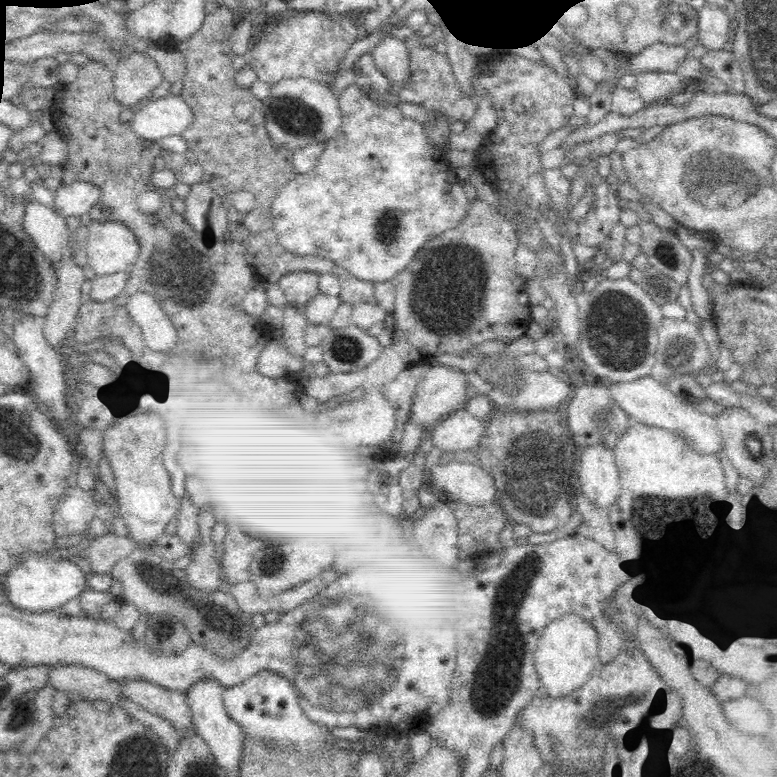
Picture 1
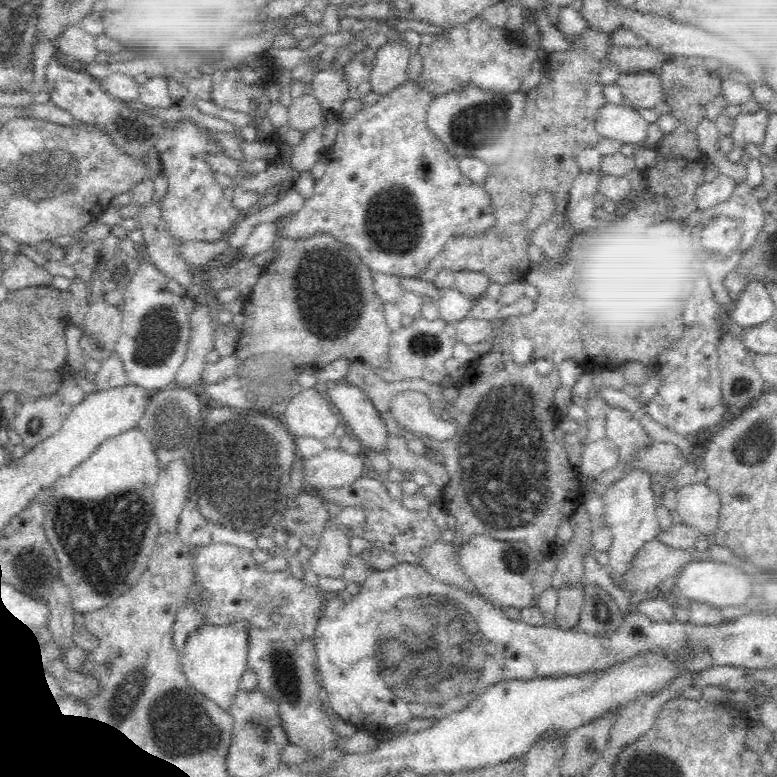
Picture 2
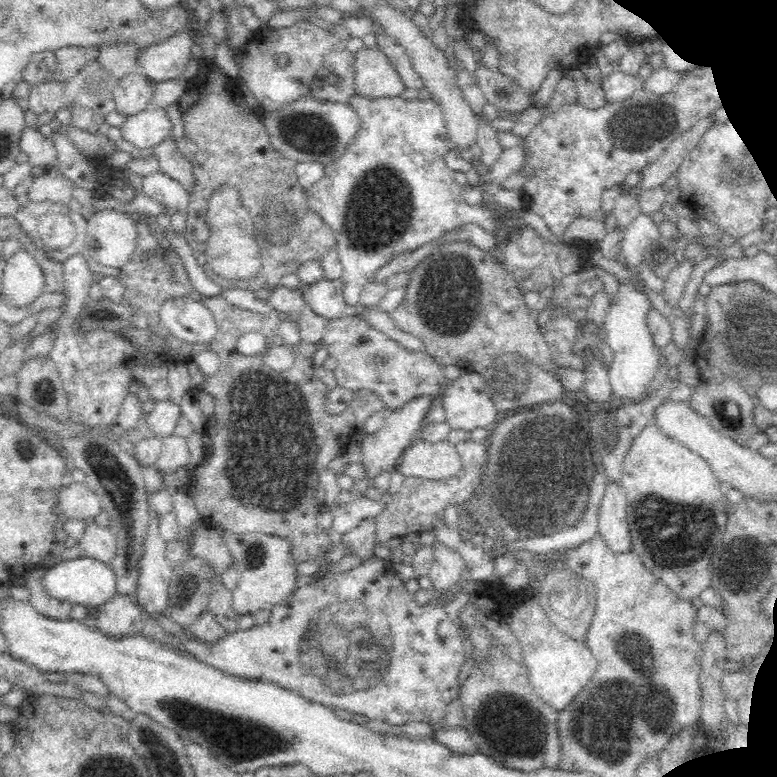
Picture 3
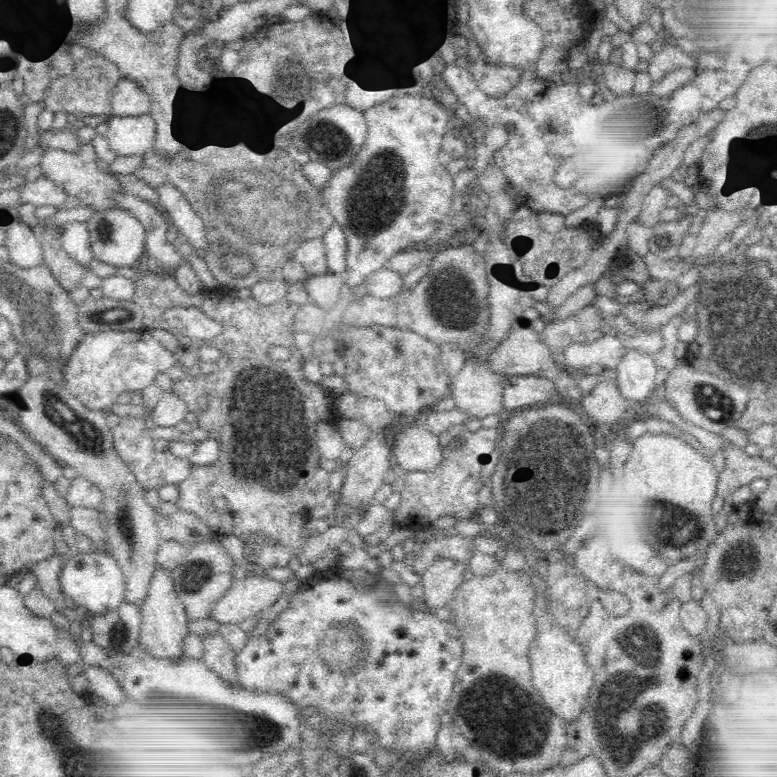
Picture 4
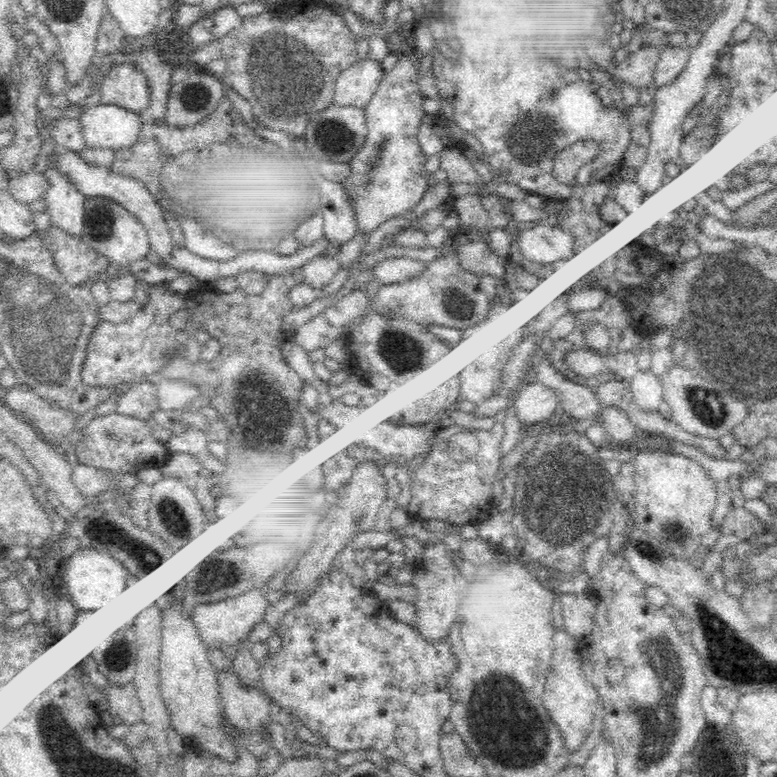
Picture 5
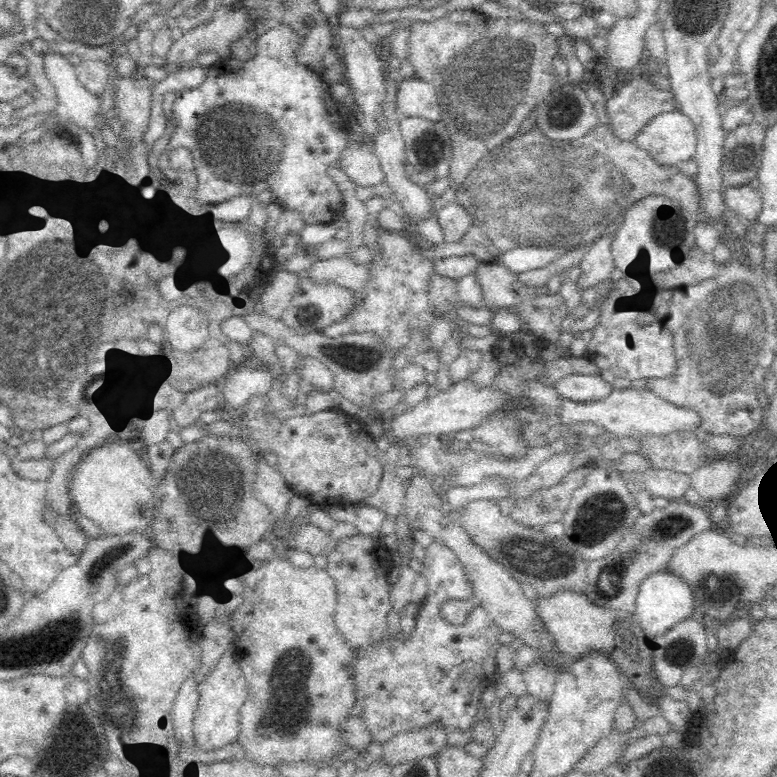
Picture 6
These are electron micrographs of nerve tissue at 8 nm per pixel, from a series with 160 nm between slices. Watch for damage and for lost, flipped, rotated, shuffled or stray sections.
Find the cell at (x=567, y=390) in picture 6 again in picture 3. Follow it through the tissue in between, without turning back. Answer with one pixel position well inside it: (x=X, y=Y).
(x=162, y=421)

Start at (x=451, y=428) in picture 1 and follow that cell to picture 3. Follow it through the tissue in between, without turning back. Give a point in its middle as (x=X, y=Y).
(x=468, y=406)

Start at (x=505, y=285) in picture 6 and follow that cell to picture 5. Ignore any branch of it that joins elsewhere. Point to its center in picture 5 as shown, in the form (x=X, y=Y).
(x=249, y=383)

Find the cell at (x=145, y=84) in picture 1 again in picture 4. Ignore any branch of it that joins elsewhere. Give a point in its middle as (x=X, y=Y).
(x=128, y=100)

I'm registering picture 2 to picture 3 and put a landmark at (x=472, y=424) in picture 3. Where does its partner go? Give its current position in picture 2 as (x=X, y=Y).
(x=304, y=424)

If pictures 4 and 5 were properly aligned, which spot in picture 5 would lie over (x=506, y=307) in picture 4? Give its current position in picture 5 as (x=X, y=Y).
(x=500, y=300)

